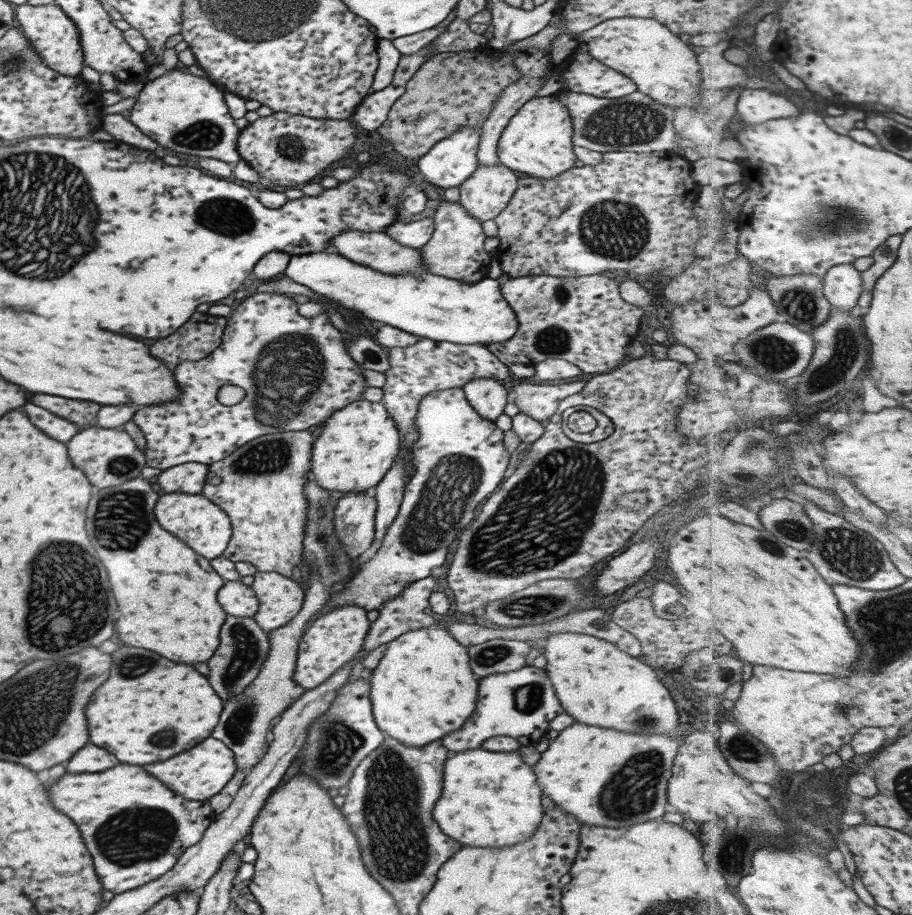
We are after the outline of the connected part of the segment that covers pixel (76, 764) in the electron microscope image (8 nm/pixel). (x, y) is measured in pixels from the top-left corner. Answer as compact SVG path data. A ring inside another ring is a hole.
M85 744L67 760L65 770L67 772L101 772L115 764L117 764L117 760L113 754L109 754L107 750L97 748L93 744Z

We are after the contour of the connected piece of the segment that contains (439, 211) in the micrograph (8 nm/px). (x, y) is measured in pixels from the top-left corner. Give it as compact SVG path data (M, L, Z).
M445 201L436 208L432 222L435 227L430 239L417 249L423 272L457 279L464 283L472 283L485 277L493 255L483 250L483 240L486 236L480 223L470 218L458 203Z

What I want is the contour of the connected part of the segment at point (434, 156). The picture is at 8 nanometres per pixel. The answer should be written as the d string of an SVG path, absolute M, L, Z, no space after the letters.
M459 128L457 132L449 134L447 138L435 142L423 156L417 160L417 170L423 176L425 182L431 186L447 189L459 187L459 185L475 170L477 166L477 145L479 145L480 128Z

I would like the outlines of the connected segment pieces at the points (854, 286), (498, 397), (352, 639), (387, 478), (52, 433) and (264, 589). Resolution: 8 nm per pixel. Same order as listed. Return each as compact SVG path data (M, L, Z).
M839 264L824 276L825 296L834 308L853 310L863 290L863 272L852 264Z
M475 378L461 386L469 406L485 420L494 422L503 413L507 402L507 391L503 384L491 378Z
M355 606L337 608L319 616L317 620L311 622L311 626L301 636L303 640L297 646L292 680L305 691L319 687L359 652L367 630L369 630L369 620L365 618L363 608L355 608Z
M410 455L397 460L391 469L387 469L383 478L375 485L372 494L376 500L374 516L375 542L383 540L383 535L391 521L397 515L398 506L403 498L403 486L407 484L407 472L409 472Z
M23 404L21 410L25 412L25 416L29 418L29 422L35 428L39 428L43 434L47 434L49 438L53 438L57 442L67 442L77 432L77 428L71 422L67 422L63 418L57 418L51 412L47 412L43 408L37 408L33 404Z
M256 570L249 586L258 600L257 611L252 617L266 633L281 628L291 620L303 602L303 585L276 572Z

